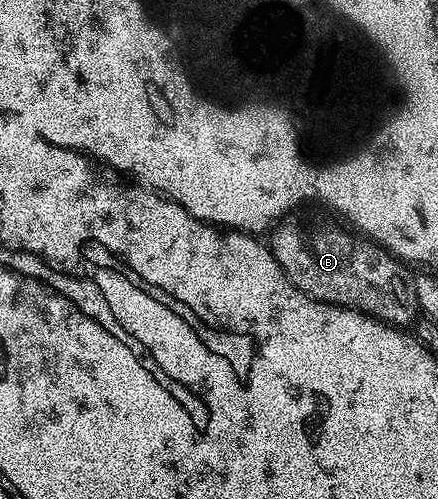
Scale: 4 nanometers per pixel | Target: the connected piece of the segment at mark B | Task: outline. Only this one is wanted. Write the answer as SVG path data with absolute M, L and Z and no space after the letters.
M282 221L269 232L268 246L274 252L275 261L282 266L284 273L294 282L295 287L313 299L322 303L335 303L337 307L350 307L353 311L361 311L381 323L388 323L399 329L409 328L414 318L419 318L418 303L414 299L411 280L406 279L403 264L395 259L389 251L365 237L359 237L349 230L341 231L338 227L314 227L305 231L298 223Z

